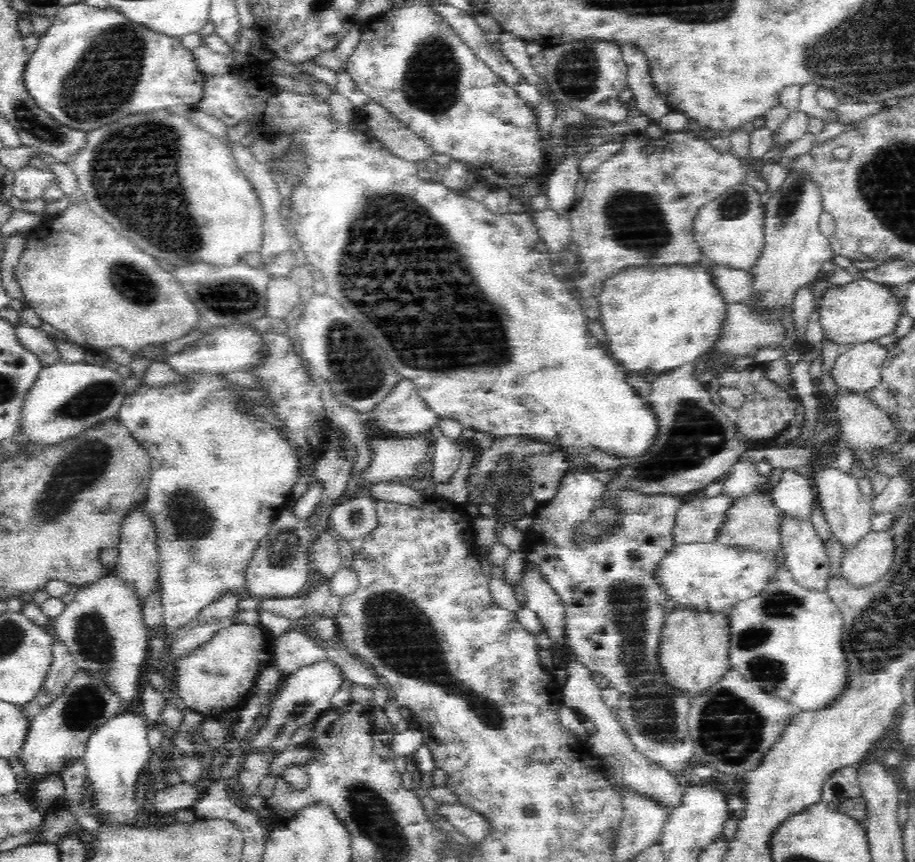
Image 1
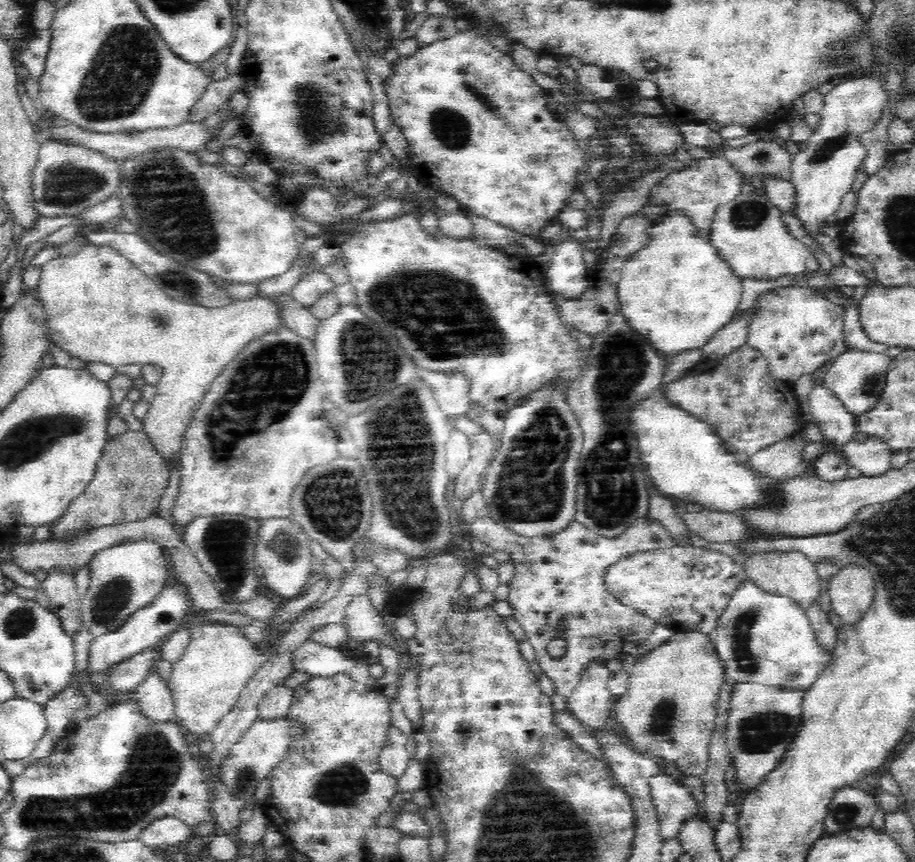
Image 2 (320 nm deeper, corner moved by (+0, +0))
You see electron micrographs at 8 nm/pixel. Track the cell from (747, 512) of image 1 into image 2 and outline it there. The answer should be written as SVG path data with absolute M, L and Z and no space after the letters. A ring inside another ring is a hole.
M758 551L746 554L743 567L748 579L760 588L770 591L772 594L788 595L800 603L800 607L804 607L804 610L808 609L811 602L820 596L821 580L816 573L814 561L804 551Z

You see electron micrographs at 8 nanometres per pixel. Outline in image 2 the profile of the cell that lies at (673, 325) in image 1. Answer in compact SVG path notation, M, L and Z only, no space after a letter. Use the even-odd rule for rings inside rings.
M681 214L664 218L658 226L652 226L648 231L652 242L645 250L633 255L621 271L617 286L619 312L630 331L645 339L661 356L674 358L686 350L702 348L724 326L735 320L741 302L743 278L734 274L730 266L719 258L708 238L695 236L695 228L689 224L689 218Z

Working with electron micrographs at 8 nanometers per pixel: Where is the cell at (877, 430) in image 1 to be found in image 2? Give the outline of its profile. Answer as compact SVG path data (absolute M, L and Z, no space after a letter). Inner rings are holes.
M868 435L864 442L852 440L843 448L845 460L864 476L878 476L892 469L890 457L893 452L888 443L872 435Z

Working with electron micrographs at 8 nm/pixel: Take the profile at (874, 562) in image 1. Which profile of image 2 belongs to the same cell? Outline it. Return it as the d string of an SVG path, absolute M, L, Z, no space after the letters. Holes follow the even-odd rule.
M846 563L828 580L831 608L843 625L854 625L873 602L876 581L862 563Z

